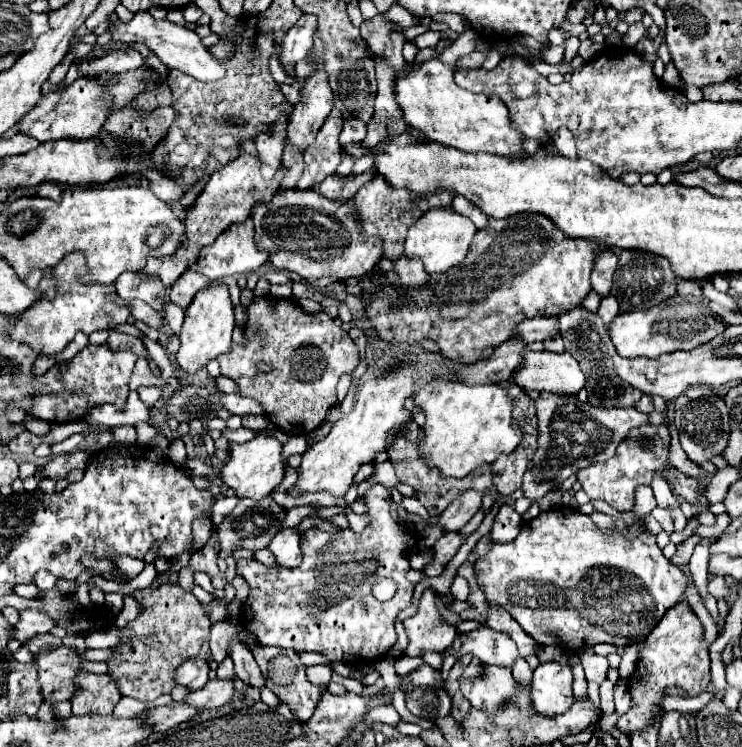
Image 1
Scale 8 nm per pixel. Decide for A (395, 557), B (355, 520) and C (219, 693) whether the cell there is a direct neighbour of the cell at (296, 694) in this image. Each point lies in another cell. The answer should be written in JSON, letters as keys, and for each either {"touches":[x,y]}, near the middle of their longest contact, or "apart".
{"A":{"touches":[280,647]},"B":"apart","C":"apart"}

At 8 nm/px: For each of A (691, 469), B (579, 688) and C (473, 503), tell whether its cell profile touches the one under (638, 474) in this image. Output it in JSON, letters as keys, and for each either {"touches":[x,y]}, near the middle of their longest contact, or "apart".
{"A":{"touches":[668,457]},"B":"apart","C":"apart"}

